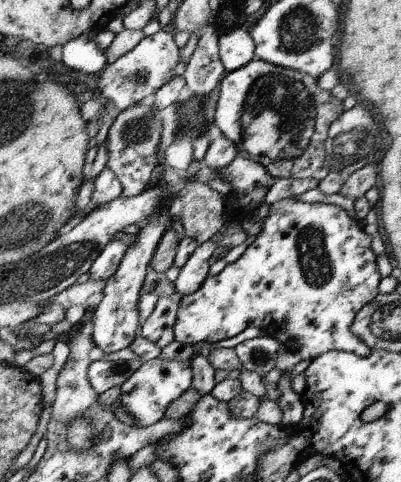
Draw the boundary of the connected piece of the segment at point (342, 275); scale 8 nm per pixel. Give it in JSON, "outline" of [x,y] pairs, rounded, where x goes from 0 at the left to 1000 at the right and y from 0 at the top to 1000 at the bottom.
{"outline":[[[708,413],[683,423],[676,423],[676,442],[663,450],[656,461],[656,475],[648,485],[633,496],[626,508],[618,508],[608,525],[586,544],[571,546],[561,556],[536,573],[514,573],[506,593],[496,604],[469,614],[454,616],[449,629],[446,656],[439,662],[434,678],[436,705],[454,710],[454,714],[479,714],[479,718],[516,712],[524,714],[549,710],[561,701],[574,701],[599,693],[603,685],[618,680],[618,676],[646,678],[678,697],[688,699],[698,714],[711,720],[728,720],[748,732],[756,743],[788,743],[805,737],[813,728],[868,728],[870,732],[888,732],[888,739],[898,743],[913,743],[925,737],[925,722],[918,722],[915,714],[895,703],[875,687],[875,672],[885,664],[885,654],[895,643],[918,631],[925,622],[938,618],[943,606],[943,589],[953,579],[940,554],[940,527],[925,512],[930,492],[918,488],[908,475],[903,463],[893,454],[880,454],[863,442],[858,432],[848,425],[813,423],[813,421],[753,421],[736,419],[723,413]]]}

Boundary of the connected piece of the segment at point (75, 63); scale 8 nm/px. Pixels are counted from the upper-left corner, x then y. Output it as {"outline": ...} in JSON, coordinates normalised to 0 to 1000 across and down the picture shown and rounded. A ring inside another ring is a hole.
{"outline":[[[204,73],[172,85],[155,98],[155,127],[175,143],[200,143],[214,154],[252,154],[252,145],[274,131],[262,104],[249,100],[229,79]]]}

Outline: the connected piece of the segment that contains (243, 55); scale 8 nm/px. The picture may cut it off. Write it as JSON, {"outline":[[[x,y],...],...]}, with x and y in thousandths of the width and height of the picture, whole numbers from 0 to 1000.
{"outline":[[[594,54],[586,64],[551,71],[546,114],[569,151],[613,137],[636,120],[636,87],[613,56]]]}

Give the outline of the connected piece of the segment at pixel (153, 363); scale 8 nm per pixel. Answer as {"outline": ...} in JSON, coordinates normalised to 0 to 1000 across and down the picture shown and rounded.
{"outline":[[[401,743],[354,753],[339,772],[299,801],[299,828],[309,851],[339,867],[339,880],[354,886],[384,886],[409,869],[409,859],[429,834],[469,809],[479,797],[479,759],[474,747],[416,749]]]}

